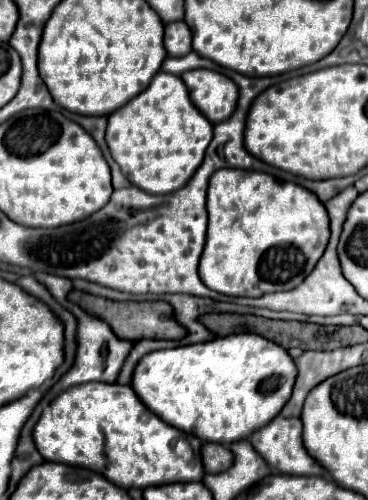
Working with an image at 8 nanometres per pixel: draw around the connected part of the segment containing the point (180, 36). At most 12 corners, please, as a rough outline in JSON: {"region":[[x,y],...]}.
{"region":[[170,22],[164,32],[168,56],[192,52],[192,32],[186,22]]}

